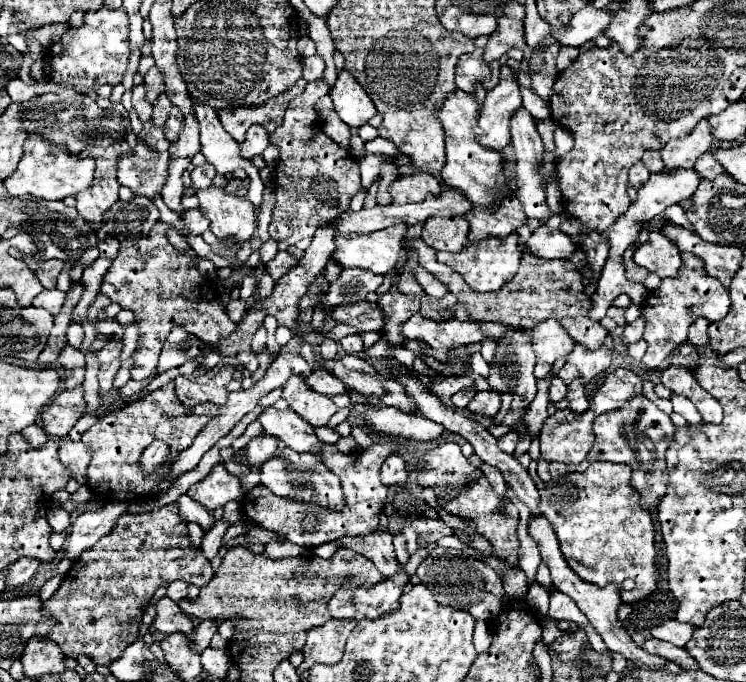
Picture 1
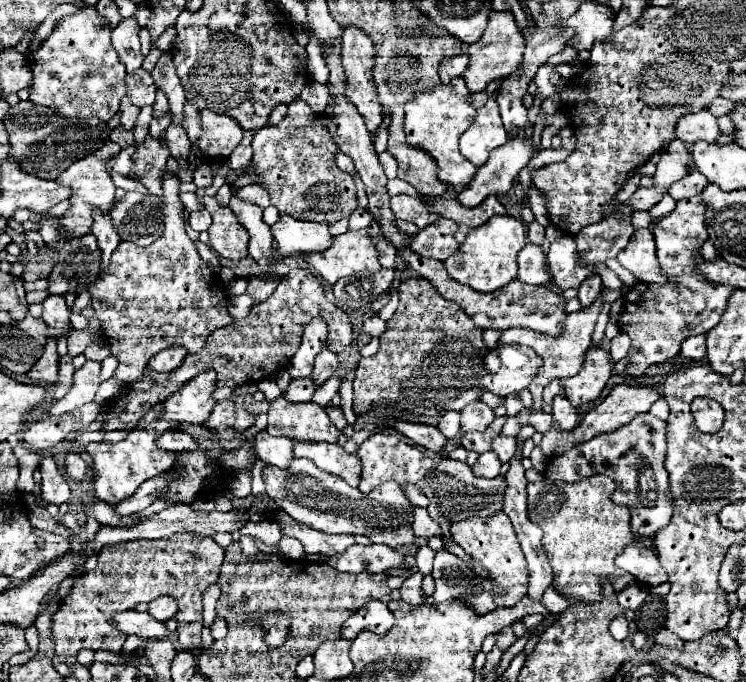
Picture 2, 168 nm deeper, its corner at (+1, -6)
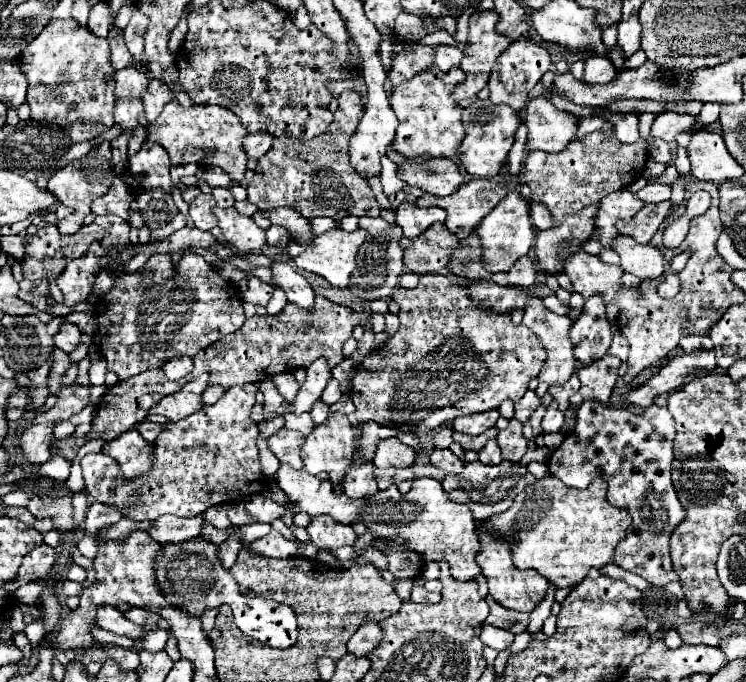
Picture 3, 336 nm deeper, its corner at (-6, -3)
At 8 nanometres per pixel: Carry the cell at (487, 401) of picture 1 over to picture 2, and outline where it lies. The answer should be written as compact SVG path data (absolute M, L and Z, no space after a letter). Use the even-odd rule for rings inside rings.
M473 401L461 411L461 429L463 431L485 431L493 419L495 419L495 413L489 407L485 407L479 401Z

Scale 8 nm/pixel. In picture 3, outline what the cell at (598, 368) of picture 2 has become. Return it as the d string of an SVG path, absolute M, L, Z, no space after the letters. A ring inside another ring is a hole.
M606 354L604 358L592 362L590 366L580 368L578 378L582 382L582 388L570 398L570 404L580 406L584 400L596 400L608 404L612 396L612 388L618 378L618 366L620 360Z

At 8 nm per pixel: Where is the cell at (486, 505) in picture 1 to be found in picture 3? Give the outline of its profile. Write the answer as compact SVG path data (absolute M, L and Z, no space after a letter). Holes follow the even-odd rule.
M478 530L478 536L480 536L480 556L476 556L476 562L480 564L482 574L488 580L490 596L504 608L518 610L518 612L532 612L536 608L536 604L544 600L550 582L544 576L540 576L538 572L518 570L512 564L512 554L510 554L506 540L494 538L490 532L482 532L482 530Z

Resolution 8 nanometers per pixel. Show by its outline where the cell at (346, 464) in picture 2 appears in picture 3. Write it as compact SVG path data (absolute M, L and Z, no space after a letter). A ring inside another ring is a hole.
M366 462L366 464L350 464L348 476L344 478L344 494L352 500L360 500L360 498L368 498L372 494L378 492L376 480L374 480L374 464Z

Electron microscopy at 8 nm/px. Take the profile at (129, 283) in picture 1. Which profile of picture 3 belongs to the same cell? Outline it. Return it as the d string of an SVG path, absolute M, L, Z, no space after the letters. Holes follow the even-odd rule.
M168 253L155 254L138 272L116 278L108 294L100 298L96 318L98 330L94 332L94 342L108 362L108 370L116 372L120 378L132 378L144 370L162 368L172 358L194 358L200 350L208 348L222 336L242 328L246 320L240 294L236 294L234 286L230 286L202 256L186 254L174 262Z

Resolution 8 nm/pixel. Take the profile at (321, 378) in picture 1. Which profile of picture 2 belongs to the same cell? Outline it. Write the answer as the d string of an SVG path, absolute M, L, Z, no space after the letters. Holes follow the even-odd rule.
M305 377L305 379L293 379L291 383L291 389L287 395L289 401L311 401L315 391L319 387L315 387L315 381L311 381L311 377Z

